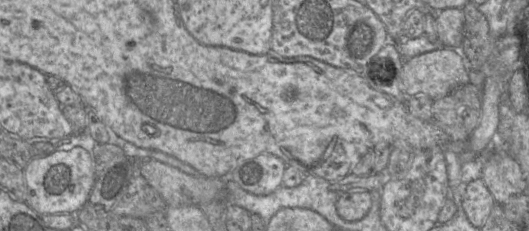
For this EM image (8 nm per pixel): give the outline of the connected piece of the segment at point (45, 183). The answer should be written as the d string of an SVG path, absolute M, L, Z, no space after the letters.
M82 147L34 158L23 170L27 185L24 203L40 215L77 213L86 204L96 179L93 157Z

